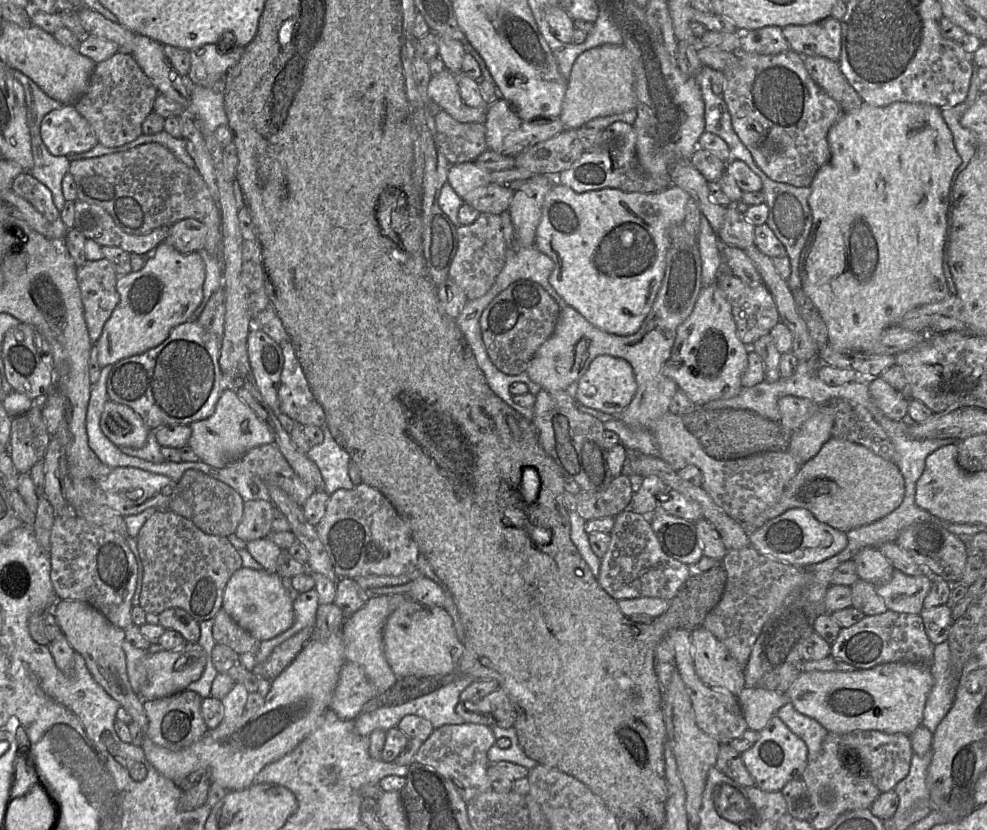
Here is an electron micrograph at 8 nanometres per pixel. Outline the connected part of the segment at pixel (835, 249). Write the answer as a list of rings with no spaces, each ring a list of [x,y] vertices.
[[[894,102],[884,107],[867,103],[850,112],[843,112],[839,120],[829,129],[828,161],[817,171],[810,184],[811,193],[808,205],[812,215],[812,225],[799,258],[799,276],[803,292],[817,308],[828,330],[827,344],[839,352],[870,353],[882,332],[891,325],[897,325],[911,309],[942,301],[948,297],[949,290],[943,274],[943,255],[948,258],[948,247],[952,224],[953,175],[962,159],[957,153],[953,136],[944,121],[941,109],[923,103]]]

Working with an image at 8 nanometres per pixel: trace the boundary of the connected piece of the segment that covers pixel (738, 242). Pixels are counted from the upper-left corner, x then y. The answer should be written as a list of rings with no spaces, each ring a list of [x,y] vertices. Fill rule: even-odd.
[[[728,205],[717,237],[721,245],[745,250],[754,245],[754,229],[755,225],[748,222],[735,206]]]

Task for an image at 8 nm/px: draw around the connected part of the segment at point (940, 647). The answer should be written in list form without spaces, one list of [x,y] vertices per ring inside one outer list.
[[[948,640],[934,646],[930,671],[934,684],[924,708],[922,725],[934,734],[952,707],[956,690]]]

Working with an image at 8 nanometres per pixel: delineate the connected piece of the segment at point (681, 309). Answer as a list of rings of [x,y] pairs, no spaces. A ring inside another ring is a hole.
[[[683,224],[670,228],[665,260],[661,286],[651,310],[636,333],[619,336],[604,332],[594,327],[576,309],[566,305],[560,309],[553,334],[540,346],[529,363],[526,370],[529,378],[541,389],[568,391],[597,356],[610,355],[625,359],[633,368],[637,390],[631,403],[617,417],[630,427],[650,429],[656,420],[669,411],[672,398],[677,392],[677,384],[664,375],[663,367],[671,355],[676,329],[691,314],[702,289],[697,237],[689,234]]]

